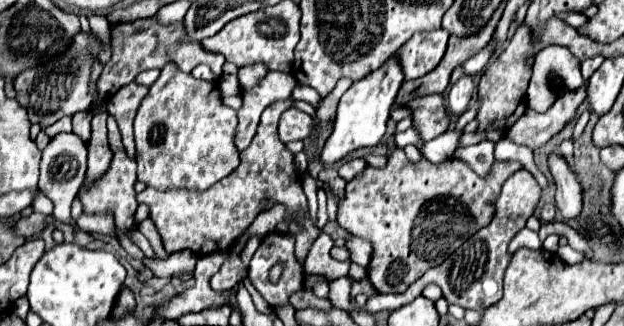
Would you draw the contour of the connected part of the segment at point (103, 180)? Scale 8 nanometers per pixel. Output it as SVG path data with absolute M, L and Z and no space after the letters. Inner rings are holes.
M109 117L107 121L107 127L109 127L109 147L113 151L113 159L111 159L111 165L109 169L97 179L93 181L91 185L85 185L81 187L81 195L79 199L83 201L83 211L85 213L103 213L105 209L113 209L113 217L115 217L115 237L119 239L121 247L135 259L143 259L143 251L131 241L129 237L129 231L137 225L135 223L135 211L137 211L137 199L135 199L135 181L137 181L137 163L133 159L127 157L125 149L123 149L123 143L121 143L121 133L119 133L119 127L117 123L113 121L113 117Z

